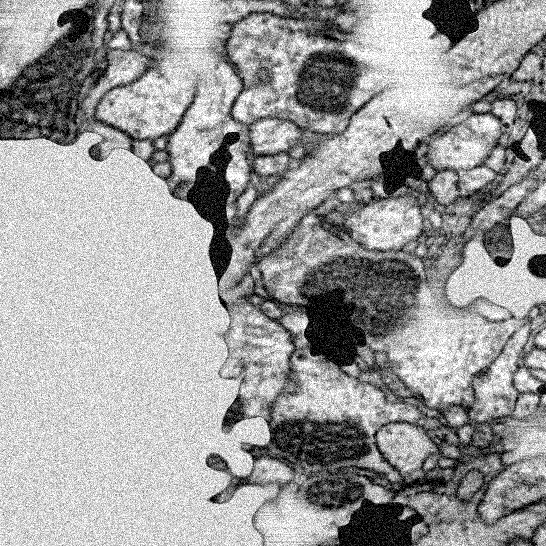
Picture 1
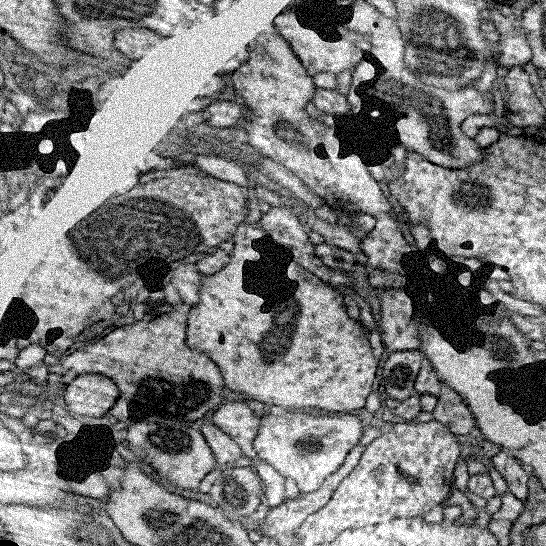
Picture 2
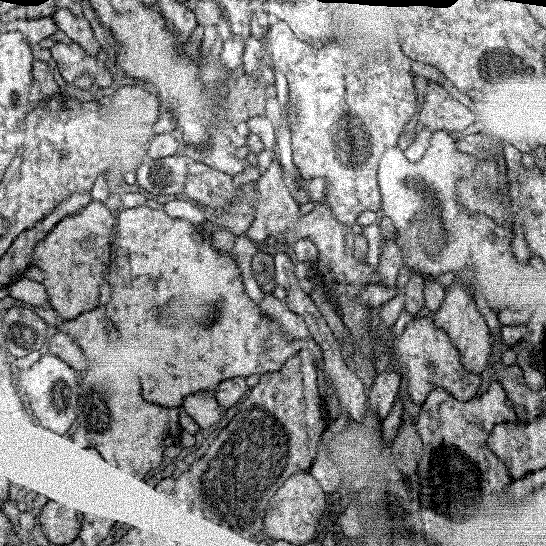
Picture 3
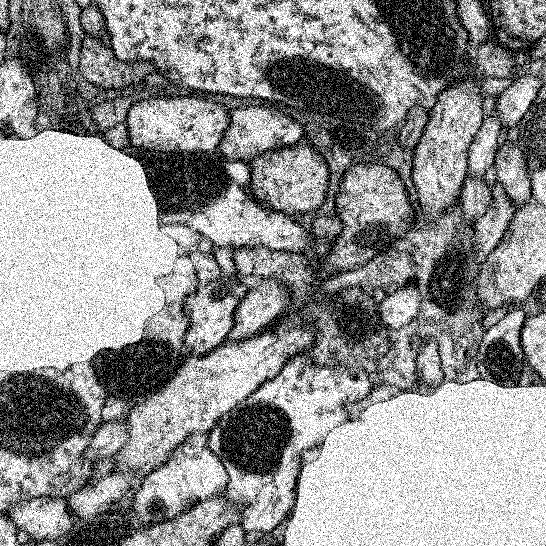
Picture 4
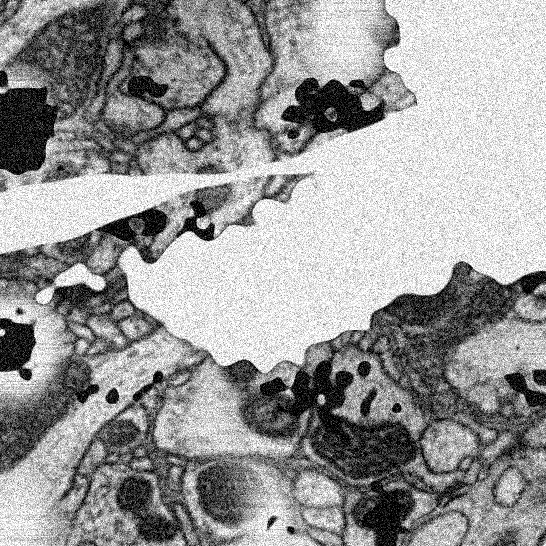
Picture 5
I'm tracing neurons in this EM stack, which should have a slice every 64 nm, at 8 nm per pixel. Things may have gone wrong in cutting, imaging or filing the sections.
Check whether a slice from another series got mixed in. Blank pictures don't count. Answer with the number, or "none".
4

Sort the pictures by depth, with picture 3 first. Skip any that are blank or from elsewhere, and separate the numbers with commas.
3, 2, 1, 5

